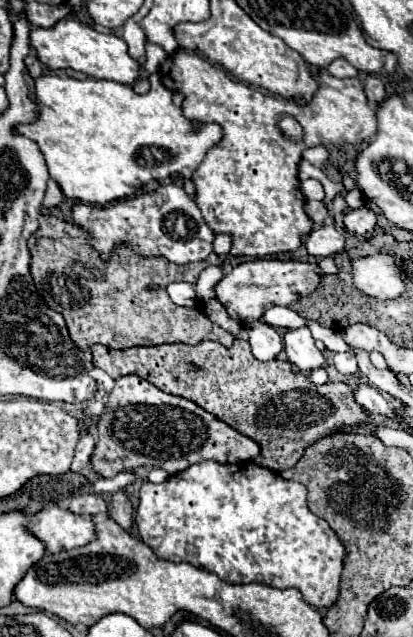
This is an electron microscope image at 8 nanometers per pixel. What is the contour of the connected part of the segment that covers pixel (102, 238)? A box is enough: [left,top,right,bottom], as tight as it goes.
[72,184,216,264]

